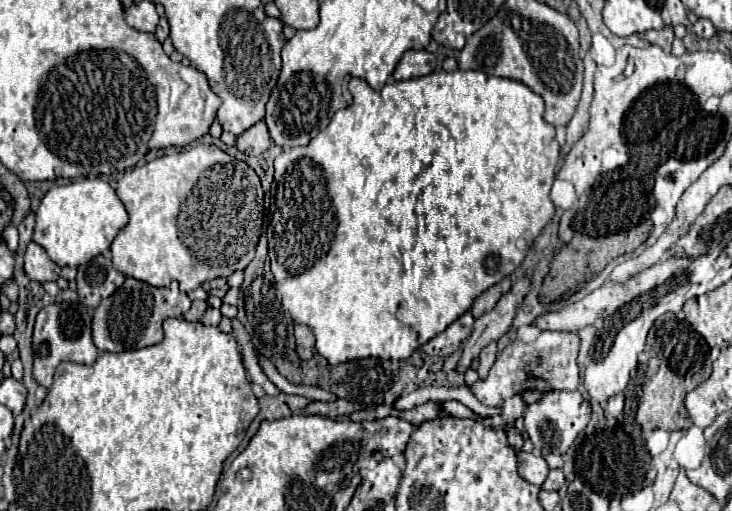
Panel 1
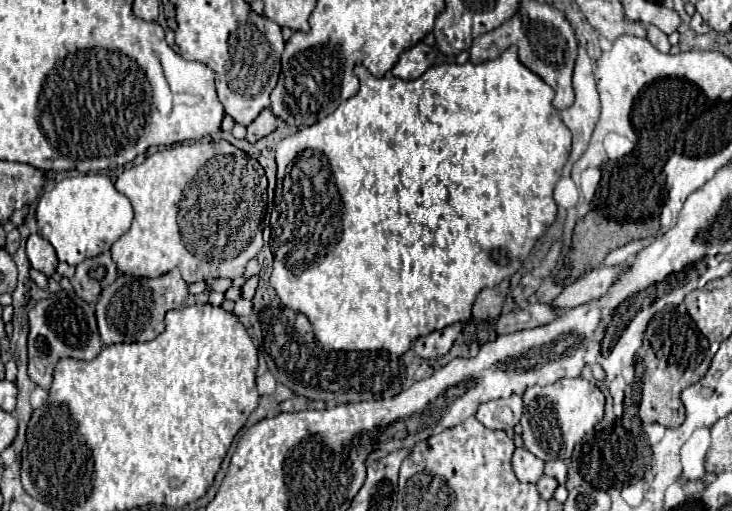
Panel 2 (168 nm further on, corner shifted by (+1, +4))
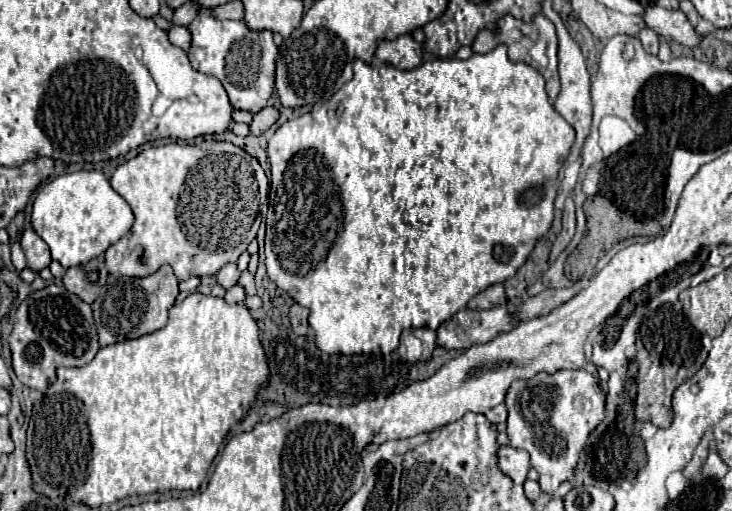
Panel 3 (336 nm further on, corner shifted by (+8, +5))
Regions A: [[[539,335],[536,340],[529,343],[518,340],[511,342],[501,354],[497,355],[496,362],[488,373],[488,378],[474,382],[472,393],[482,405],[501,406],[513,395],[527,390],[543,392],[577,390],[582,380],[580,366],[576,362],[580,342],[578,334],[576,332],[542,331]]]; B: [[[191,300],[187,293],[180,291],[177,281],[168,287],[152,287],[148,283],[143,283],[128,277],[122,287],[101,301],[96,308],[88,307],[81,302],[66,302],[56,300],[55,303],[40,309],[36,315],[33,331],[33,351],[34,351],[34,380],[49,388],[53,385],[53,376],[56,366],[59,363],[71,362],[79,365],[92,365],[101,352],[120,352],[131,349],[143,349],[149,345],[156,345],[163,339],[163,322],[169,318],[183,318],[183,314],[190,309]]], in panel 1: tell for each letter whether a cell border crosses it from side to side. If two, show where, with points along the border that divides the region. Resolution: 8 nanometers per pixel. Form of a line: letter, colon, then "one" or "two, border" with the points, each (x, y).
A: one
B: two, border (93, 308), (90, 333), (93, 344), (100, 352)

